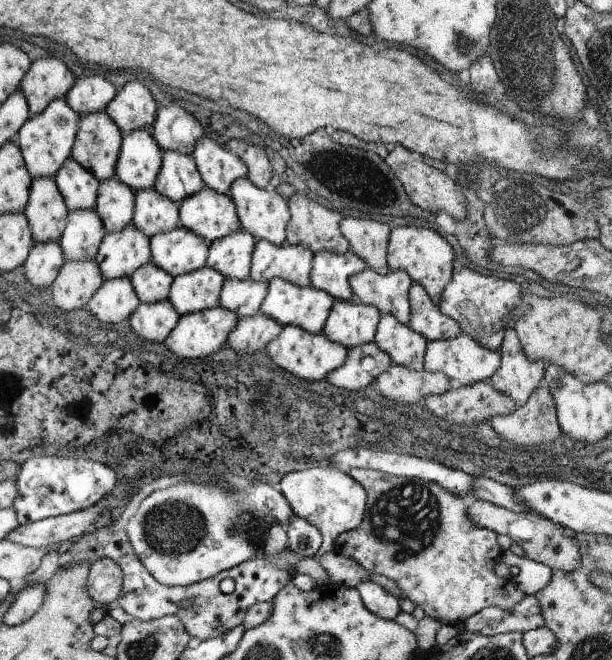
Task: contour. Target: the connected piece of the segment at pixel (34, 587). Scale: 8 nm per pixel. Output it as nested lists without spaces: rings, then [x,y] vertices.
[[[34,581],[24,585],[14,596],[11,605],[4,613],[2,621],[10,626],[25,623],[33,618],[38,610],[45,604],[48,582]]]

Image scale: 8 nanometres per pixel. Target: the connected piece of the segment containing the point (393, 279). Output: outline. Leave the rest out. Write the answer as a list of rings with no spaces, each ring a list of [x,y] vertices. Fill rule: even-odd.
[[[366,268],[357,275],[350,276],[349,283],[356,300],[376,307],[382,314],[394,316],[402,324],[409,324],[409,290],[413,280],[407,272],[398,269],[379,275]]]

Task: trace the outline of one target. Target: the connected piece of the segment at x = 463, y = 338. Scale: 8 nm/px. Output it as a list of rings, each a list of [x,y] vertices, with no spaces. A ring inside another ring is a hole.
[[[460,334],[452,340],[427,341],[425,350],[425,368],[429,373],[441,372],[456,386],[471,385],[480,381],[490,381],[491,376],[501,365],[501,354],[491,351],[472,340],[468,335]]]

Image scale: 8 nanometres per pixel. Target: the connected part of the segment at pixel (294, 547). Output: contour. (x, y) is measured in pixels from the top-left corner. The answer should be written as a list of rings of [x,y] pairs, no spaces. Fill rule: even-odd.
[[[293,514],[292,520],[284,525],[288,542],[287,546],[290,551],[294,551],[299,556],[313,557],[323,543],[322,533],[318,527],[312,526],[306,520]]]

